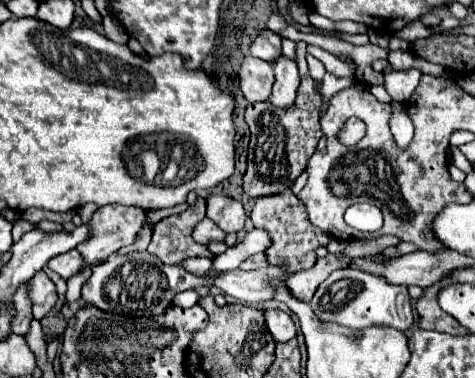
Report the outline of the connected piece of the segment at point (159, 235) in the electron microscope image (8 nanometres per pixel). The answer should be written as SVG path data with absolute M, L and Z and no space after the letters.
M198 197L196 203L178 217L166 217L156 223L148 253L156 255L168 265L182 263L188 257L212 257L206 245L200 245L192 239L192 229L198 221L202 221L202 209L206 209L206 199Z

